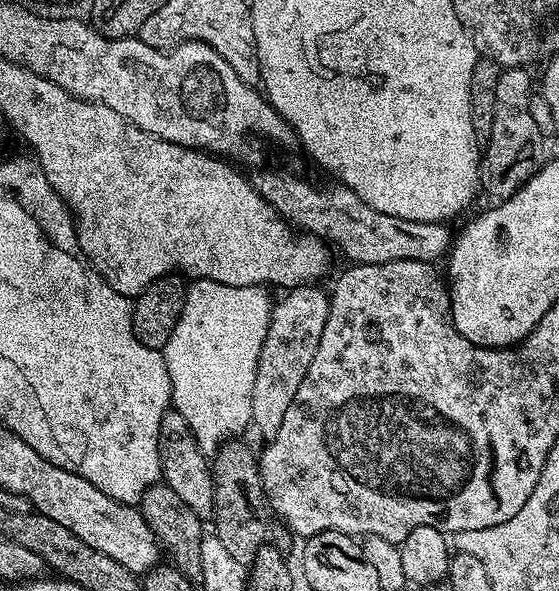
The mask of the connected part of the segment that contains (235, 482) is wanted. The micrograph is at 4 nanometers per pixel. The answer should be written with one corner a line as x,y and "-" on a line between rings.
227,440
220,445
213,458
215,476
215,518
214,537
225,544
229,556
245,568
250,567
253,556
268,541
267,514
269,506
265,501
263,481
259,478
259,466
256,455
243,440

